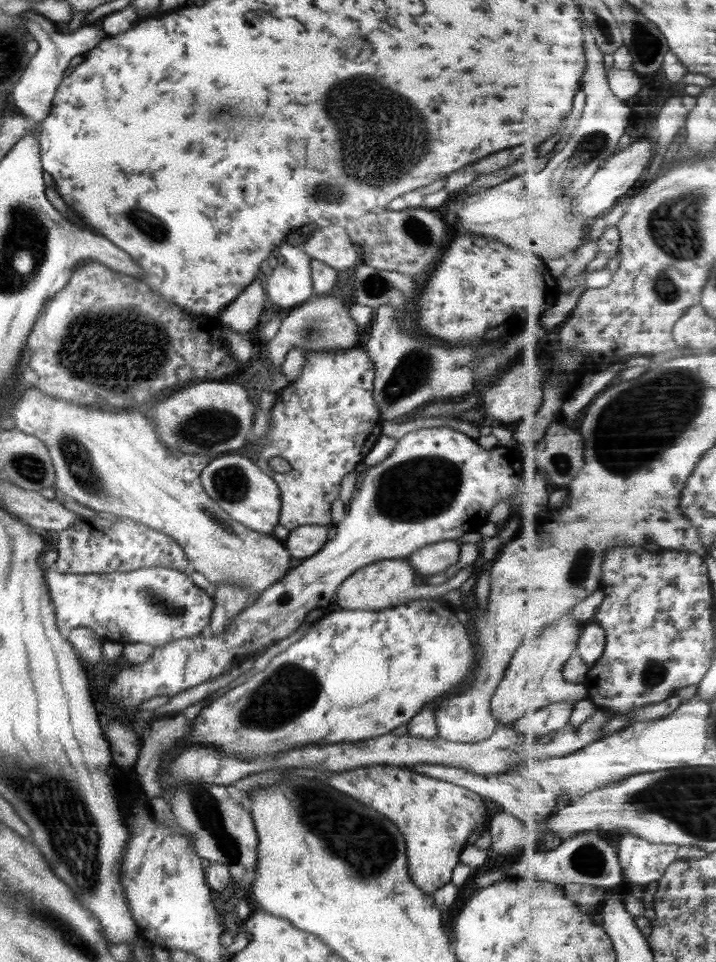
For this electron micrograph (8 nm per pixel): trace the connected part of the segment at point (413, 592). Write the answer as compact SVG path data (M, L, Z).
M388 559L372 564L368 564L363 568L348 576L346 580L337 588L336 602L340 604L344 610L384 610L393 608L393 606L401 605L418 599L432 599L444 596L447 592L465 587L472 582L473 566L466 569L460 569L456 572L448 582L440 584L438 588L431 585L416 586L414 584L415 570L405 559Z

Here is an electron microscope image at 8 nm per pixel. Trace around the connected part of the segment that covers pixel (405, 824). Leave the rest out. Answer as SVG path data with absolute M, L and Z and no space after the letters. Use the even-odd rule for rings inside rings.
M389 764L359 766L346 772L338 771L328 778L327 785L394 822L404 835L410 879L429 896L451 881L452 870L459 862L458 855L468 844L471 832L488 826L488 802L479 794L408 767Z

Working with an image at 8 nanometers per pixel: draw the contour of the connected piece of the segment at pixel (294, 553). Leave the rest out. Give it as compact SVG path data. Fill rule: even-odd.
M300 525L289 530L282 541L294 561L298 562L316 555L318 550L322 549L328 540L327 530L327 525Z

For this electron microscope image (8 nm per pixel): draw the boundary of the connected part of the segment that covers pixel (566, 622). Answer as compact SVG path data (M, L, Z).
M574 608L570 614L546 627L544 635L520 641L514 655L510 657L510 664L504 671L502 681L491 698L491 713L500 726L512 726L522 715L528 715L530 712L536 715L538 710L556 703L577 703L589 698L586 686L569 682L565 677L566 663L578 653L583 635L584 624L575 616L576 612Z

